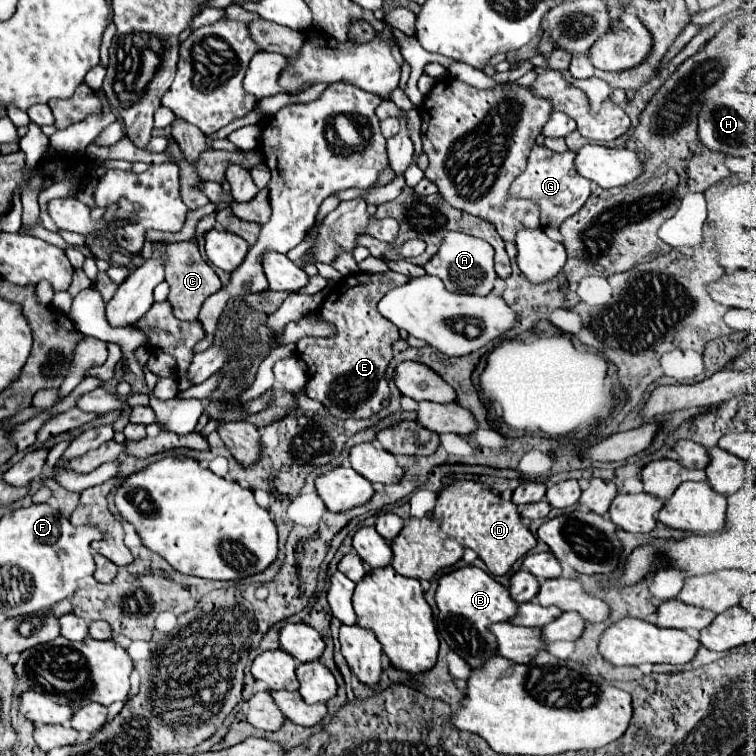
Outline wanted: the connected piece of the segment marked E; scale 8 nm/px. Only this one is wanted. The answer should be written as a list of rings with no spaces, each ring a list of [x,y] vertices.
[[[393,271],[339,279],[317,309],[317,315],[335,327],[335,335],[305,337],[297,343],[297,355],[309,367],[307,395],[319,399],[339,419],[371,417],[389,403],[385,369],[393,359],[393,341],[399,339],[399,329],[377,311],[377,303],[385,291],[407,281],[409,277]]]

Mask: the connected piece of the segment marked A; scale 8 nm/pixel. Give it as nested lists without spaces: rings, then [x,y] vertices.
[[[447,231],[441,243],[441,249],[433,259],[429,259],[423,267],[427,275],[437,275],[445,283],[445,287],[453,293],[473,293],[473,295],[489,295],[493,291],[493,283],[497,279],[497,273],[493,269],[493,257],[495,251],[489,247],[485,239],[459,233],[459,231]]]

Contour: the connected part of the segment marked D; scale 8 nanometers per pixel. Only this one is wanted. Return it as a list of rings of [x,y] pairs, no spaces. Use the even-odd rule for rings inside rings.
[[[455,479],[437,495],[437,503],[431,515],[425,515],[421,519],[411,517],[399,531],[397,539],[391,541],[391,565],[401,575],[409,575],[415,579],[431,579],[439,569],[457,563],[463,555],[463,549],[471,547],[479,557],[485,559],[493,575],[505,575],[511,565],[537,543],[529,527],[521,523],[521,517],[525,521],[547,517],[551,505],[547,501],[541,501],[545,497],[545,491],[547,485],[543,481],[525,479],[513,491],[513,501],[505,501],[501,499],[501,495],[495,495],[491,489],[483,487],[477,481]],[[517,505],[525,505],[521,509],[521,515],[517,511]]]

